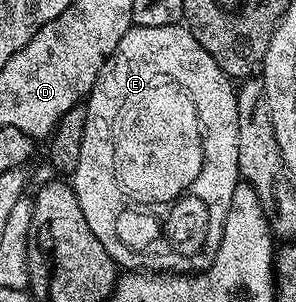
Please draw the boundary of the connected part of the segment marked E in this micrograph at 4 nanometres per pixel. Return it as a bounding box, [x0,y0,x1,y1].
[72,25,240,273]

